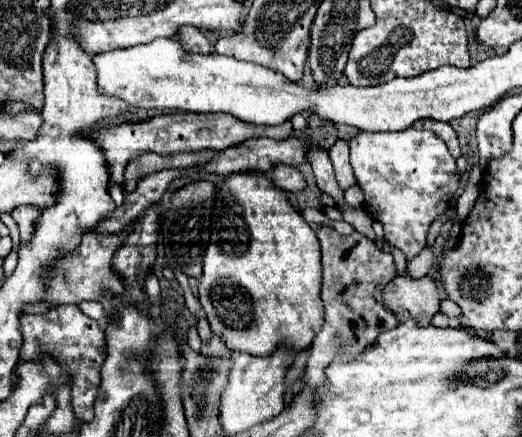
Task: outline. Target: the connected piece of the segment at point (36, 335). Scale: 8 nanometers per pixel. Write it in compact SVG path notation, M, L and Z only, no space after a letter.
M59 305L57 309L45 315L25 315L23 317L23 347L21 347L21 361L39 359L41 353L51 355L73 375L73 411L79 421L93 419L93 401L97 399L99 389L99 371L105 361L105 333L101 325L81 313L77 305Z

